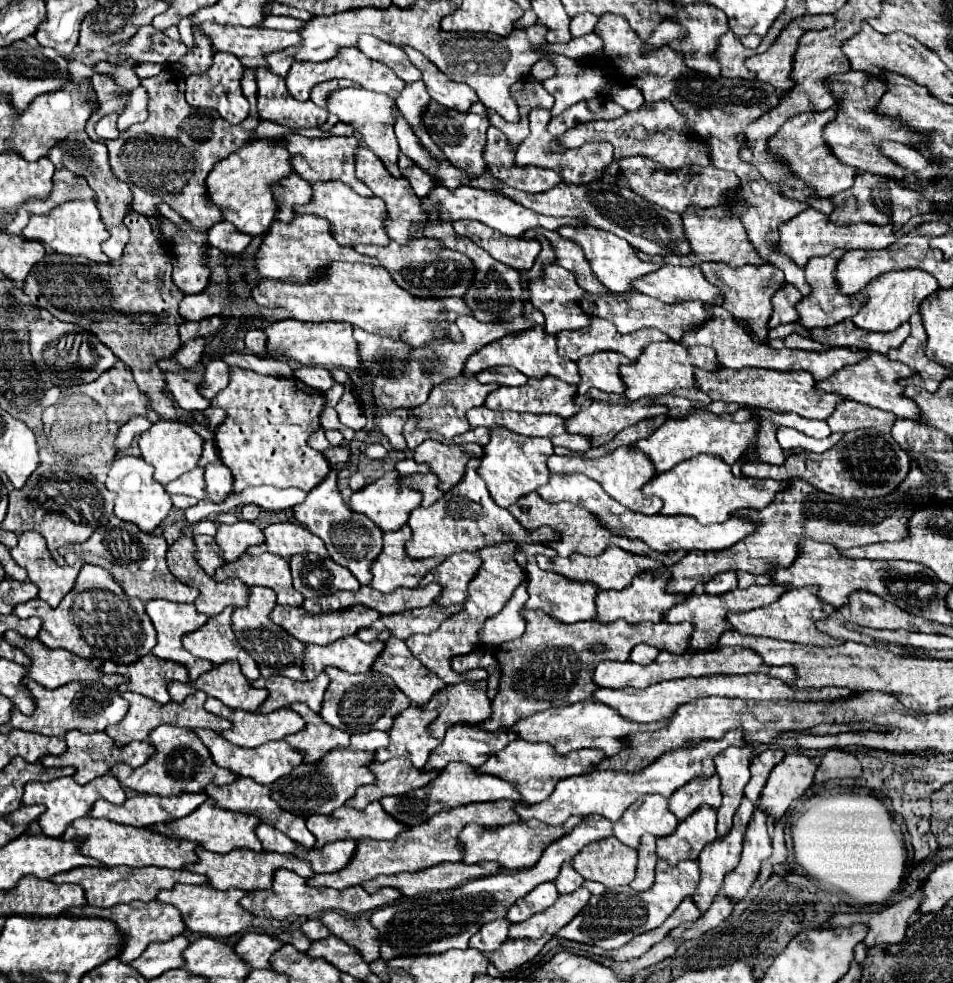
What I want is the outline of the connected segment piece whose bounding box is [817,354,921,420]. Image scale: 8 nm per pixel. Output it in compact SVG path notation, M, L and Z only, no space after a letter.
M871 354L867 360L861 360L853 366L845 366L839 372L835 372L829 380L819 382L817 386L825 392L835 392L841 394L843 398L873 406L873 408L881 408L881 410L889 410L899 418L911 418L917 420L917 416L921 416L921 412L917 412L917 404L913 404L913 400L909 400L907 396L903 396L903 386L899 386L899 380L909 378L913 372L901 364L901 362L891 362L887 356L883 354Z

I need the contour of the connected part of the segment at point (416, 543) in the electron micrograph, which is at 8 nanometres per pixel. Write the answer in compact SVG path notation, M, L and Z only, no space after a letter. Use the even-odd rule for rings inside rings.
M471 460L467 464L465 478L445 496L439 490L441 482L437 480L437 476L433 474L409 476L409 482L413 484L413 488L421 490L423 494L423 506L431 506L431 508L419 506L417 510L411 512L409 526L413 530L413 538L405 546L407 554L411 558L421 560L421 558L431 558L431 556L451 556L457 552L477 552L485 546L499 544L499 542L517 542L519 546L515 552L515 560L521 566L525 566L525 560L529 554L545 554L551 558L557 556L557 552L545 544L553 540L561 540L561 534L553 532L551 528L537 528L537 530L521 528L521 524L517 524L517 520L505 508L499 508L497 504L493 504L493 498L489 496L485 482L477 474L477 468L479 468L479 460ZM521 542L543 542L543 544L521 544Z

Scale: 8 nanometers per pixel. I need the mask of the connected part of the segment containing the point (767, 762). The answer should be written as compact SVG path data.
M765 750L761 752L759 756L753 758L751 762L751 780L749 784L745 786L745 798L749 798L751 802L757 802L759 796L761 796L761 790L773 770L773 766L777 766L781 760L785 758L785 752L783 750Z

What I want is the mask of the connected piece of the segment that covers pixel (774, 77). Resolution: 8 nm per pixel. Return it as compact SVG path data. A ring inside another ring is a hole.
M803 16L793 20L781 30L775 44L759 56L745 60L745 66L757 74L757 80L763 80L775 88L791 88L791 66L797 52L799 38L809 30L821 30L835 24L835 16Z

